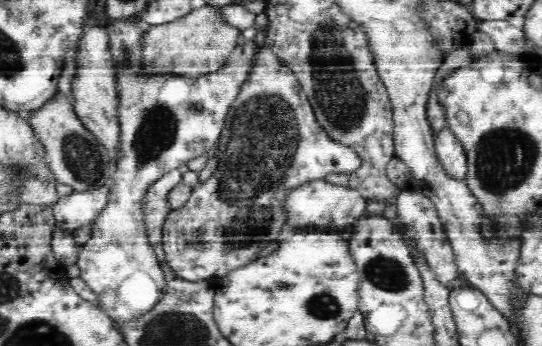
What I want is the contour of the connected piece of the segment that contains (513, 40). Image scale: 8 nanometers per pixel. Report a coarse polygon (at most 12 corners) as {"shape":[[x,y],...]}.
{"shape":[[476,19],[477,32],[492,38],[496,51],[520,54],[523,30],[504,20]]}

